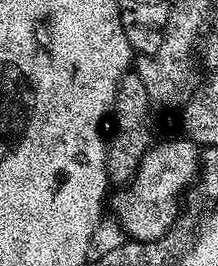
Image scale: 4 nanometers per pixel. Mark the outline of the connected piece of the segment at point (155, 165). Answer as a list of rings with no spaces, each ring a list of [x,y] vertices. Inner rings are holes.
[[[187,138],[179,139],[153,143],[142,158],[136,177],[111,193],[111,215],[122,225],[127,237],[143,244],[161,240],[177,223],[181,215],[180,195],[191,180],[193,183],[197,179],[201,168],[201,149]]]

